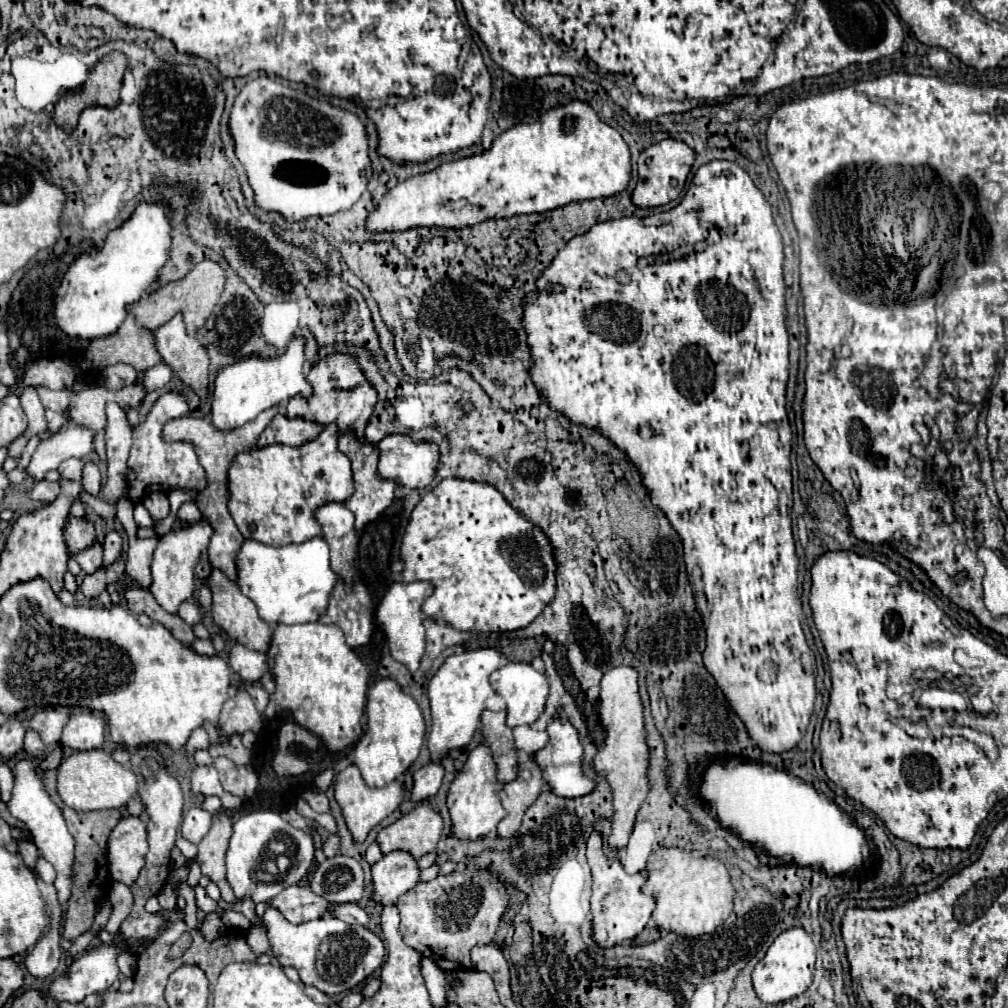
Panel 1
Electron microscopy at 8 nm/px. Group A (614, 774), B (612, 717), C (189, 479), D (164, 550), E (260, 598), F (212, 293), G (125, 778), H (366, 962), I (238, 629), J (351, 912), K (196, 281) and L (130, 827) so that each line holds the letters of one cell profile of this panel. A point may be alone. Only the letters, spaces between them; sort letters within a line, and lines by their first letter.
A B
C
D
E
F K
G
H
I
J
L

